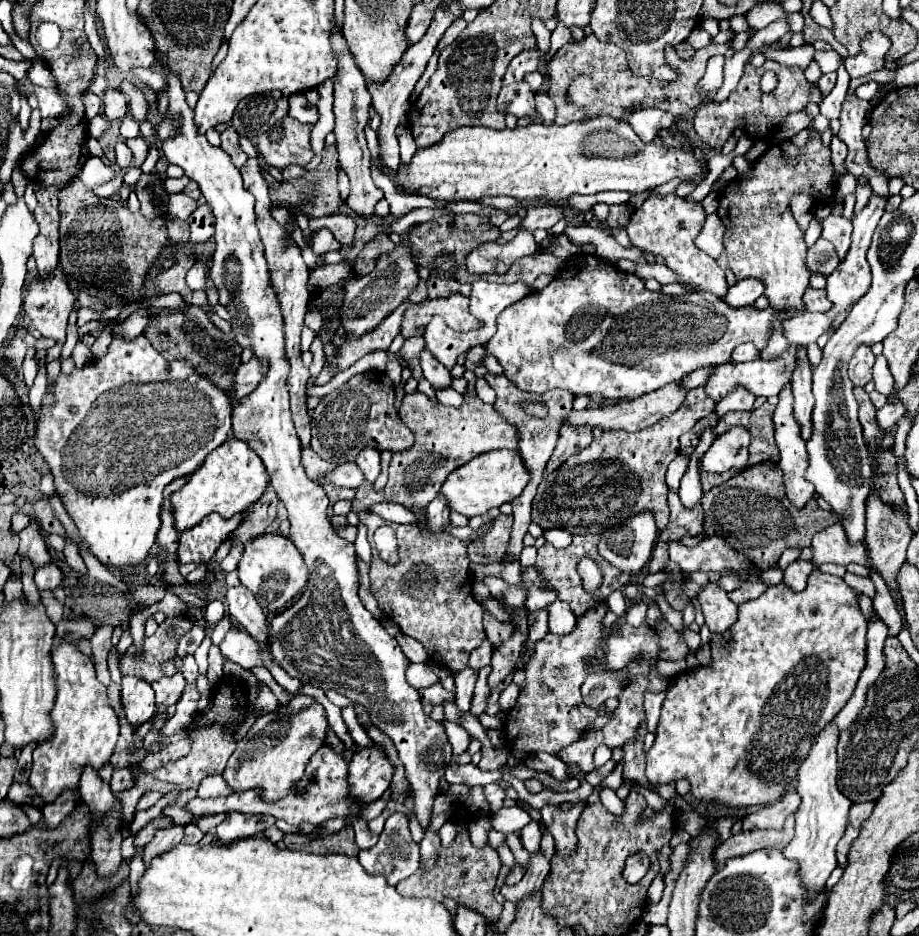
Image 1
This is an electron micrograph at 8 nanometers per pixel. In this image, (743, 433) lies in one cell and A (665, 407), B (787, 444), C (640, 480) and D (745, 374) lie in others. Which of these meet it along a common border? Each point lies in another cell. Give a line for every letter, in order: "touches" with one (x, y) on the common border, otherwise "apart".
A: apart
B: apart
C: apart
D: apart

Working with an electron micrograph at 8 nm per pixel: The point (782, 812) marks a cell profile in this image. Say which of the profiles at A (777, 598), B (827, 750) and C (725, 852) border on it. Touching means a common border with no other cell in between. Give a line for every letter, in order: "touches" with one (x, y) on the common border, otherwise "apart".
A: touches (773, 802)
B: touches (800, 799)
C: touches (769, 828)

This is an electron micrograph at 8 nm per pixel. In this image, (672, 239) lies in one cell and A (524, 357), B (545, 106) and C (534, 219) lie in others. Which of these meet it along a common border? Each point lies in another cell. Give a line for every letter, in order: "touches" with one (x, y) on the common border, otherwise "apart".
A: touches (709, 292)
B: apart
C: apart

